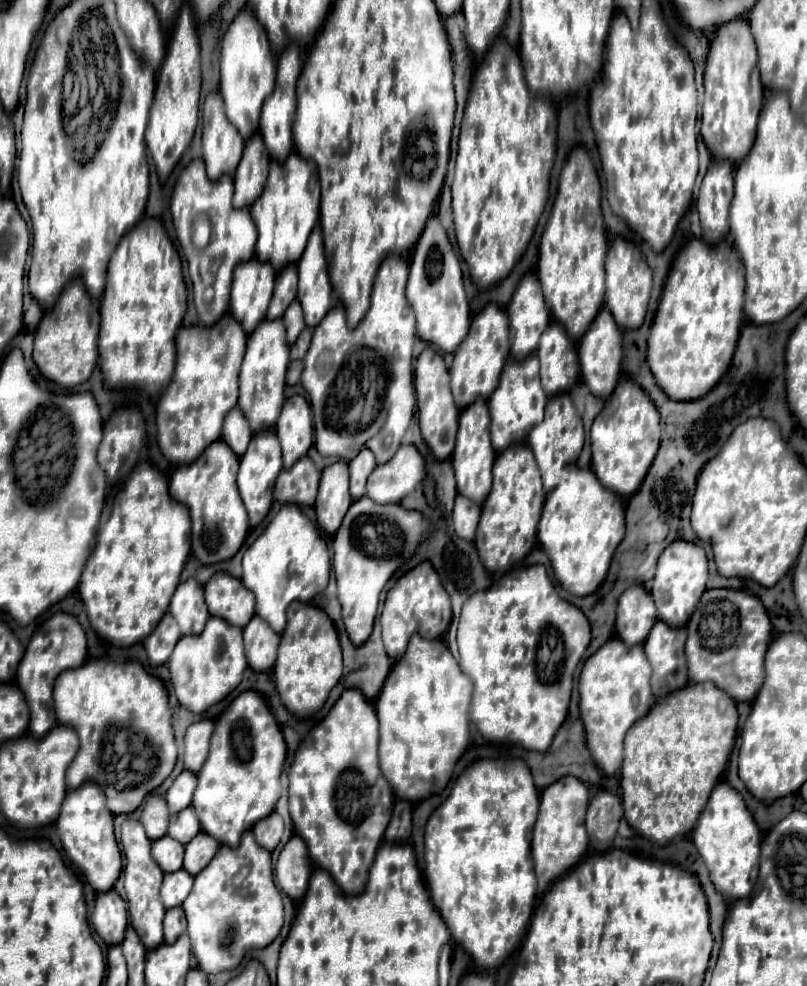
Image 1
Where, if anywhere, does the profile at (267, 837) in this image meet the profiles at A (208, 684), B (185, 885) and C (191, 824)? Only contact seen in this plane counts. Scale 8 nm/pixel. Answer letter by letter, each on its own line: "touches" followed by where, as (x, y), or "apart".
A: apart
B: apart
C: apart

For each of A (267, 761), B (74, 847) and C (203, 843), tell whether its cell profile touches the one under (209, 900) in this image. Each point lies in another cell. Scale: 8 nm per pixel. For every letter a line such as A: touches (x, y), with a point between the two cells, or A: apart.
A: touches (239, 840)
B: apart
C: touches (209, 862)

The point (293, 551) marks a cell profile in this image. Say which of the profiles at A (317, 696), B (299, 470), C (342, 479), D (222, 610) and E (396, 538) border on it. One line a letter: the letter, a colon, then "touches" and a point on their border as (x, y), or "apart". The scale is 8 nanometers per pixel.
A: touches (287, 610)
B: touches (291, 502)
C: touches (320, 528)
D: touches (251, 593)
E: touches (330, 557)

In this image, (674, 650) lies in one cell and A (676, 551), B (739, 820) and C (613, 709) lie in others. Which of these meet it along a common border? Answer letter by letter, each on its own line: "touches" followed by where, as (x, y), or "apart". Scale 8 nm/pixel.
A: touches (670, 624)
B: apart
C: touches (651, 671)

